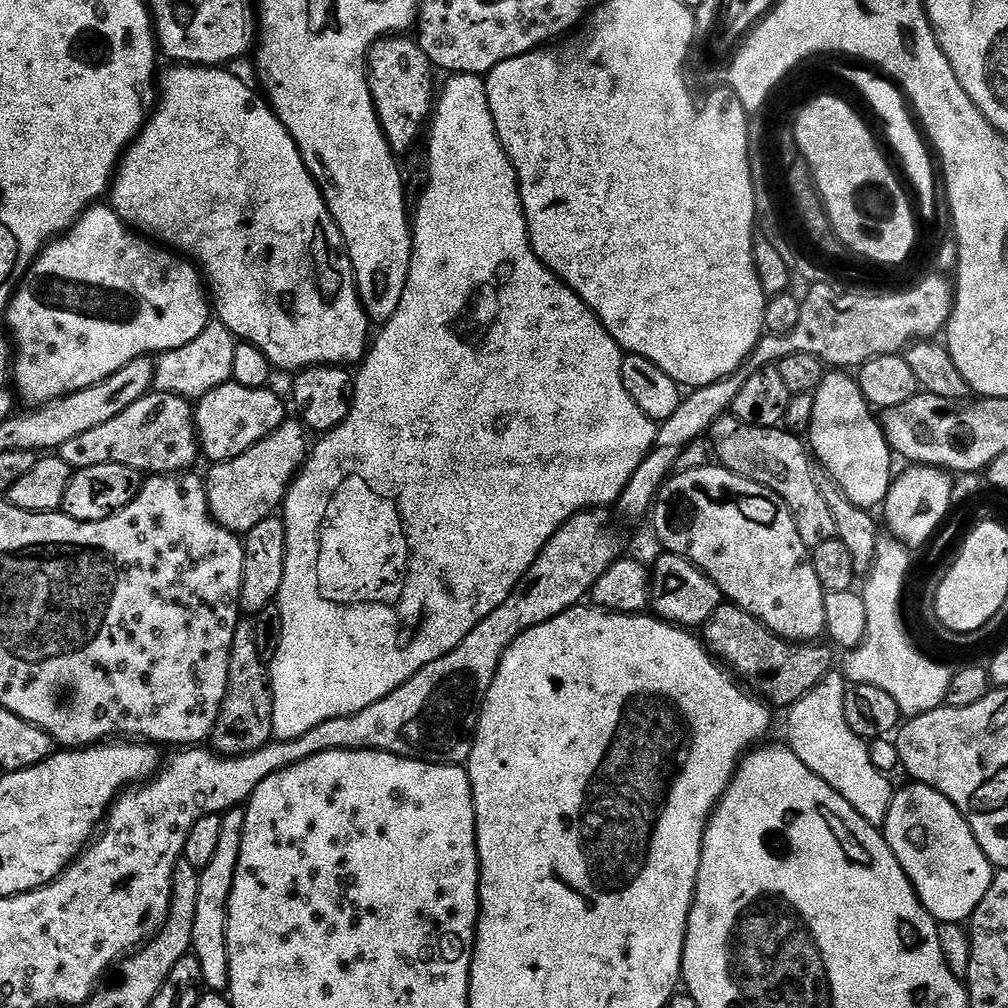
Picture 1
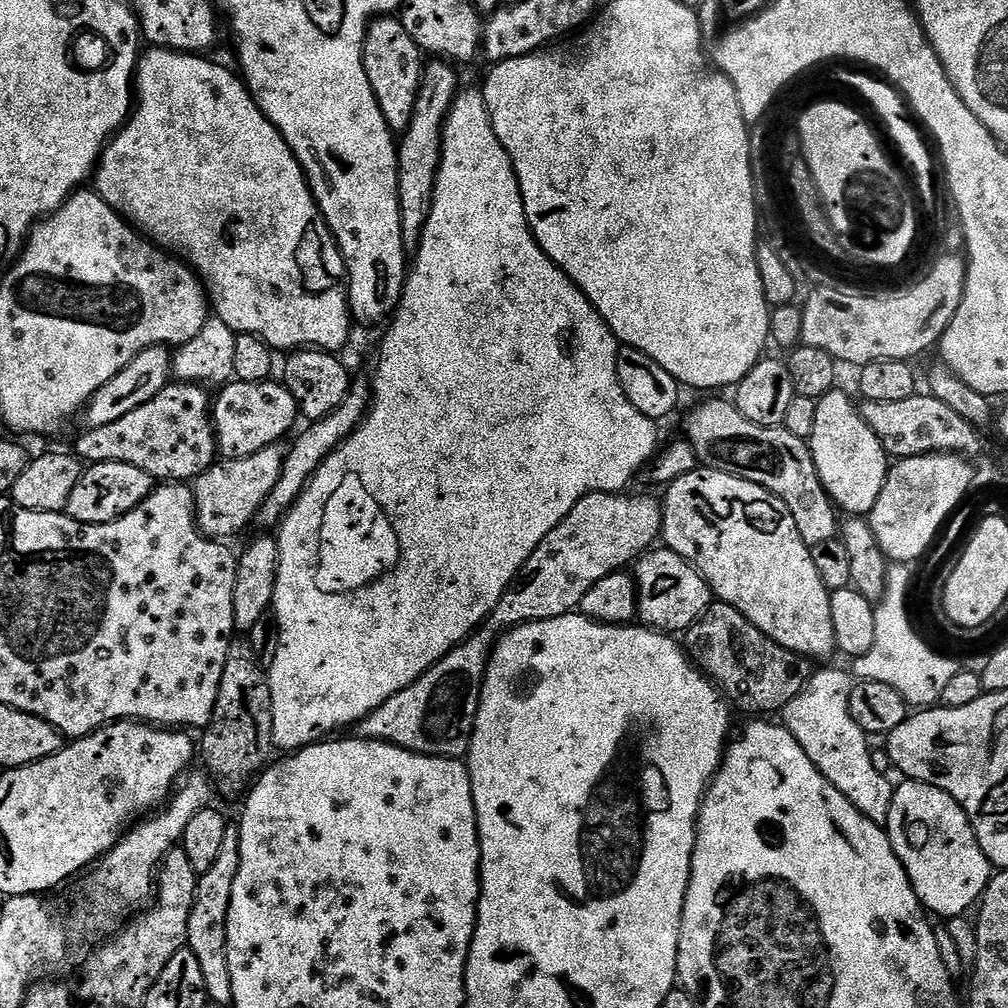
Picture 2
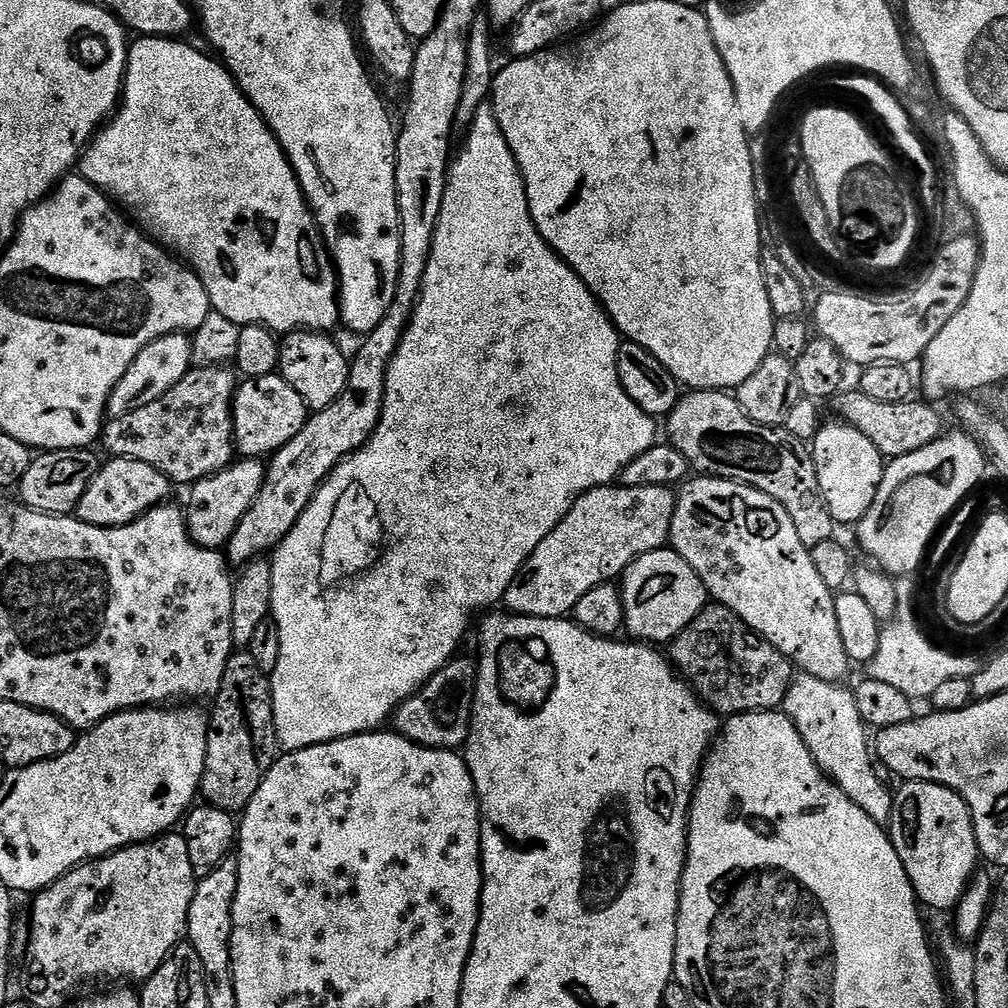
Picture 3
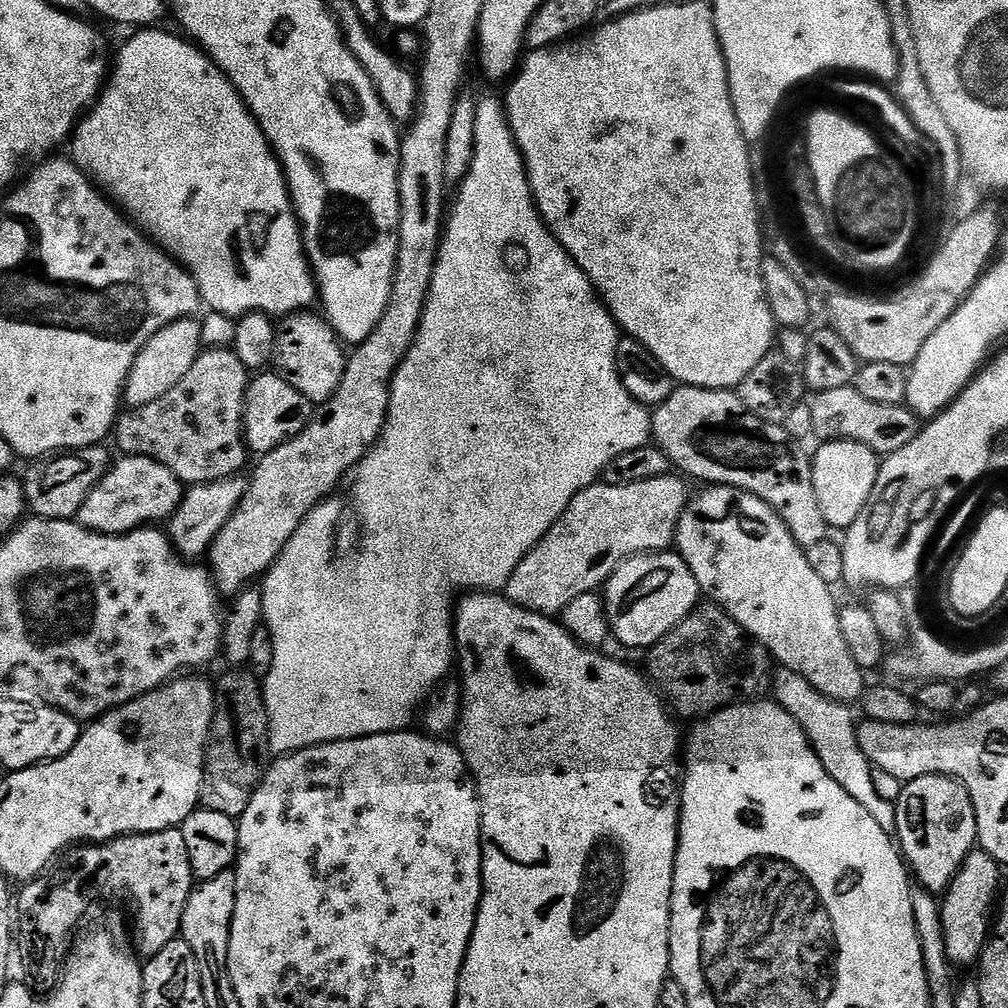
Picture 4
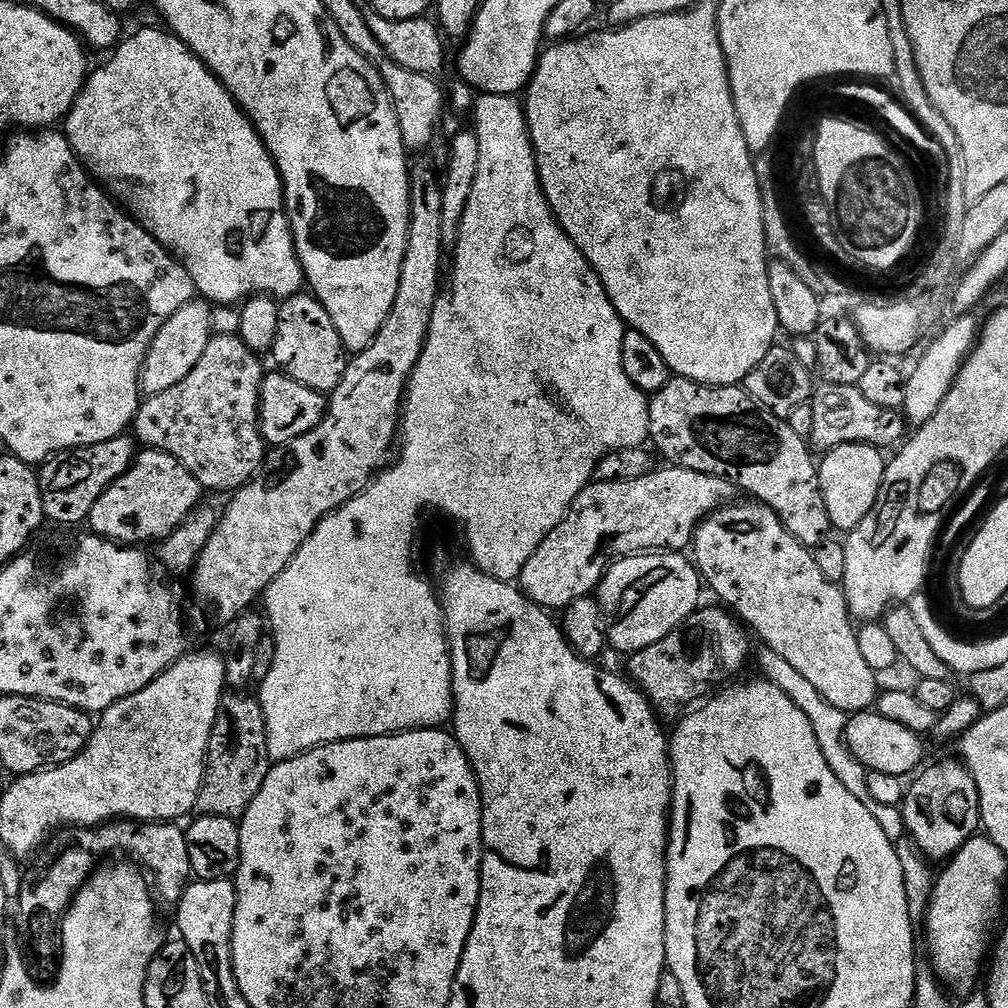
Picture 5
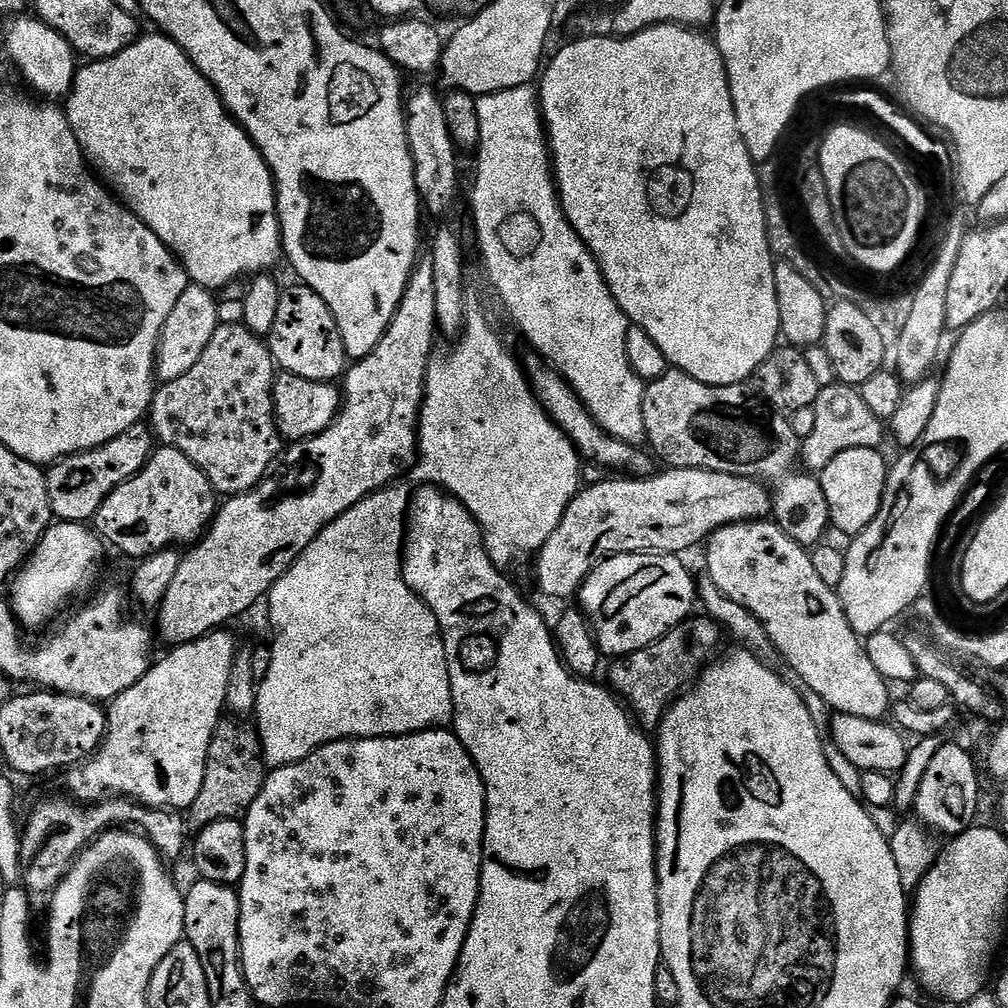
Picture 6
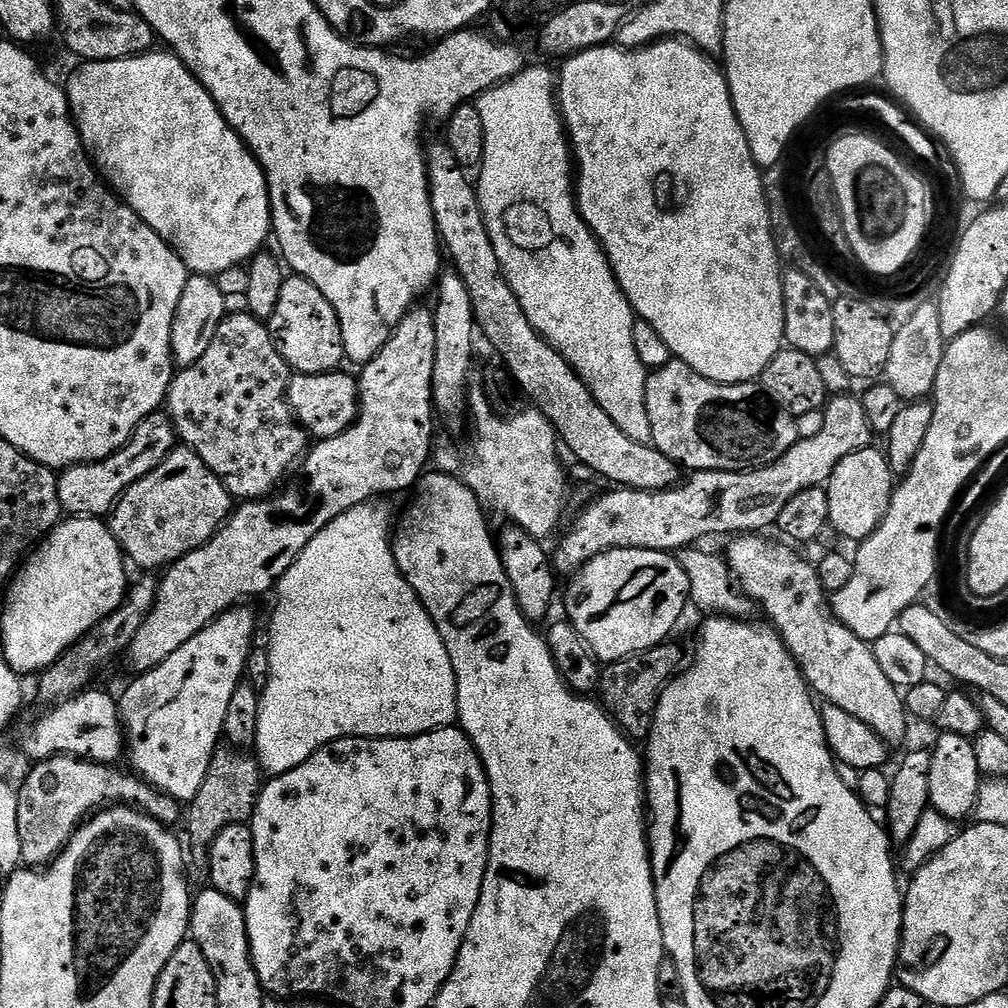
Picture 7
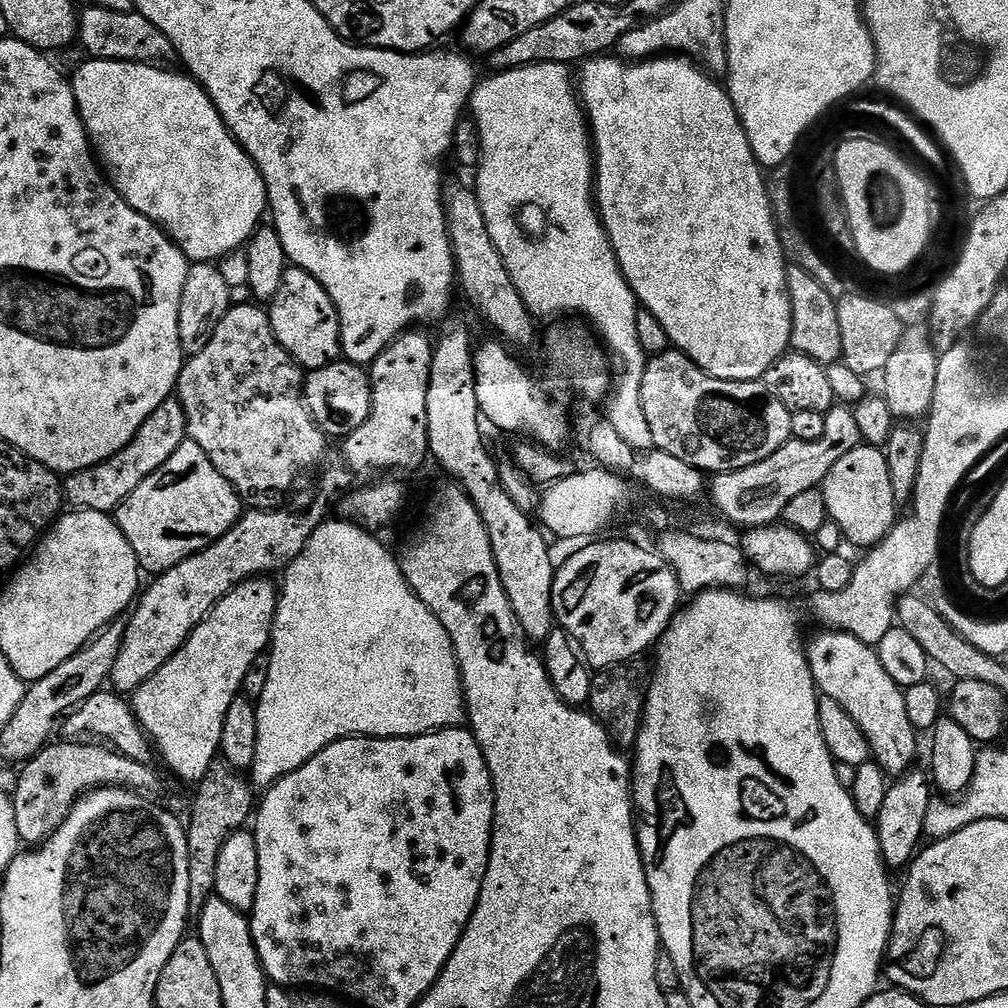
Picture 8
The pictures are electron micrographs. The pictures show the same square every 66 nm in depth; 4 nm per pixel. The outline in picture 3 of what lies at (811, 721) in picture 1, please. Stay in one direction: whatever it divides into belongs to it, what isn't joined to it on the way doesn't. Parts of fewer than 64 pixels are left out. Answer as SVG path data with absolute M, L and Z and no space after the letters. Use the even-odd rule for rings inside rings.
M797 675L786 690L782 710L794 722L798 734L802 734L806 750L810 750L824 775L840 787L842 794L846 794L854 806L866 810L874 822L887 825L892 819L894 792L874 774L871 766L874 752L870 747L869 729L862 722L862 714L858 714L855 691L844 687L843 683L822 682L822 678Z

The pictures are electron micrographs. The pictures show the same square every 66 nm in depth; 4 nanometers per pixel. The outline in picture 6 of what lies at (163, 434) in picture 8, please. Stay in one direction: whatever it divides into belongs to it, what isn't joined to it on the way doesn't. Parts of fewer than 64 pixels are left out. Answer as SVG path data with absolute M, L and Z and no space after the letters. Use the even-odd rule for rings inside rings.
M141 422L130 426L126 434L118 434L118 438L106 442L100 448L91 448L88 452L76 452L72 456L64 456L55 461L46 472L53 517L57 521L69 524L91 521L109 494L118 490L122 482L134 478L143 470L157 444L151 427Z

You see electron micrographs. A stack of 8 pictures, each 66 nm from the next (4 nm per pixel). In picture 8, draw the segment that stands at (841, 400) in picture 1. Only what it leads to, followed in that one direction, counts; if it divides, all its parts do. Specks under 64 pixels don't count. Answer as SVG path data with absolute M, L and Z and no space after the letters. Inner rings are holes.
M871 446L850 450L846 458L838 458L834 470L822 485L824 501L828 507L828 519L840 527L840 532L852 544L863 550L881 544L886 534L896 525L898 505L894 498L894 486L890 486L890 470L883 451Z

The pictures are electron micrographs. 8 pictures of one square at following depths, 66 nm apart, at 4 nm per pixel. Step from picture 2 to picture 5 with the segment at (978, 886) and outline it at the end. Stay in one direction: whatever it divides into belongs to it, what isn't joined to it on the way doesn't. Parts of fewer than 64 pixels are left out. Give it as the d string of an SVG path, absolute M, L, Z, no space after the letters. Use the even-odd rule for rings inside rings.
M959 759L930 764L915 777L917 780L912 785L907 785L902 803L904 828L912 843L920 849L921 856L932 862L944 862L977 835L981 827L980 799L974 778Z

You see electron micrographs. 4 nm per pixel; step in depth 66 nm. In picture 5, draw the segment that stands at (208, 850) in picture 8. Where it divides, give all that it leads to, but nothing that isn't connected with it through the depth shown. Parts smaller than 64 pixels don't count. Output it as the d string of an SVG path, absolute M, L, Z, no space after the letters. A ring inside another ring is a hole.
M232 690L224 695L220 703L220 713L214 722L214 730L208 743L208 758L204 761L204 781L198 794L195 811L202 816L225 816L239 821L246 814L250 802L258 798L258 790L262 790L262 782L266 782L266 774L270 767L268 759L268 731L266 718L255 695L247 696L244 690Z

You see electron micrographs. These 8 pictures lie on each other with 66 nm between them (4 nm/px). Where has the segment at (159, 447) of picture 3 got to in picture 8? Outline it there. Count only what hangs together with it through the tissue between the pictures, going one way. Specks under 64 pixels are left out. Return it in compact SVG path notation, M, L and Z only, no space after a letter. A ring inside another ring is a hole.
M256 302L232 305L222 322L218 322L210 343L184 361L175 395L186 414L187 439L198 442L206 450L206 458L214 462L218 474L234 486L249 509L277 507L280 492L295 482L299 472L325 463L330 440L314 422L304 401L305 375L305 369L278 342L267 311Z

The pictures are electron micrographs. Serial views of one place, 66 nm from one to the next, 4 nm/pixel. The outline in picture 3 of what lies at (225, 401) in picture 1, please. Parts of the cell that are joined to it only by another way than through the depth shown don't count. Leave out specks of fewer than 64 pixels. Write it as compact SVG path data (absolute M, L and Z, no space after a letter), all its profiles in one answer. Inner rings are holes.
M263 376L257 380L245 379L237 387L236 396L232 400L232 425L234 426L234 438L236 450L244 458L268 458L286 442L306 426L310 415L310 409L306 402L279 376Z

